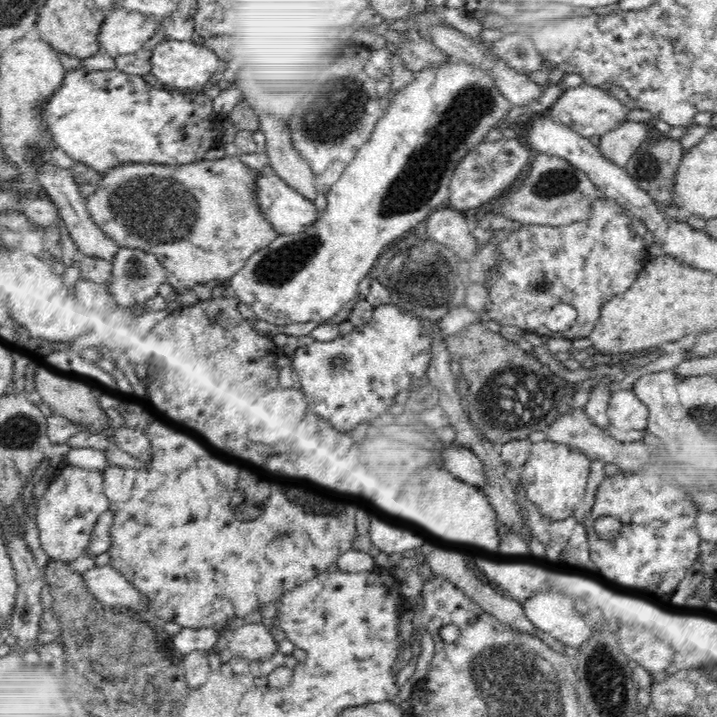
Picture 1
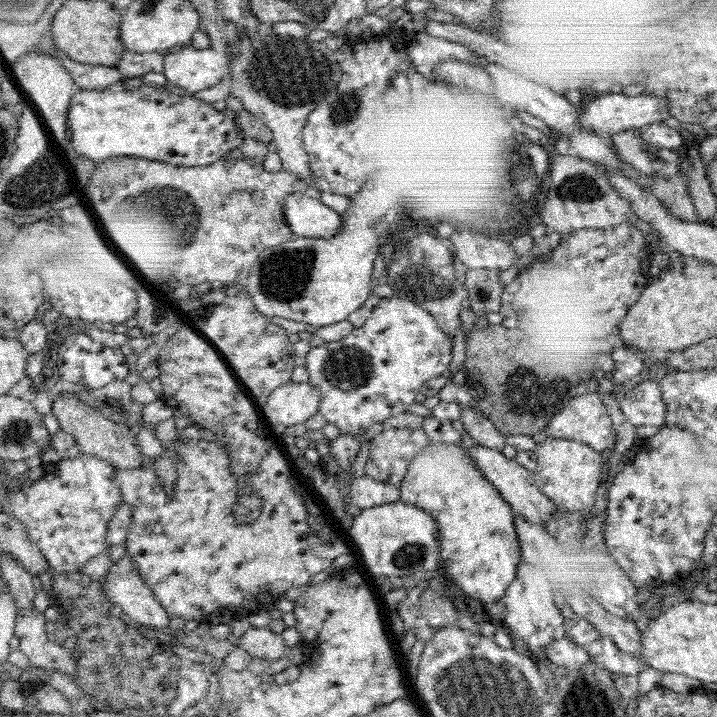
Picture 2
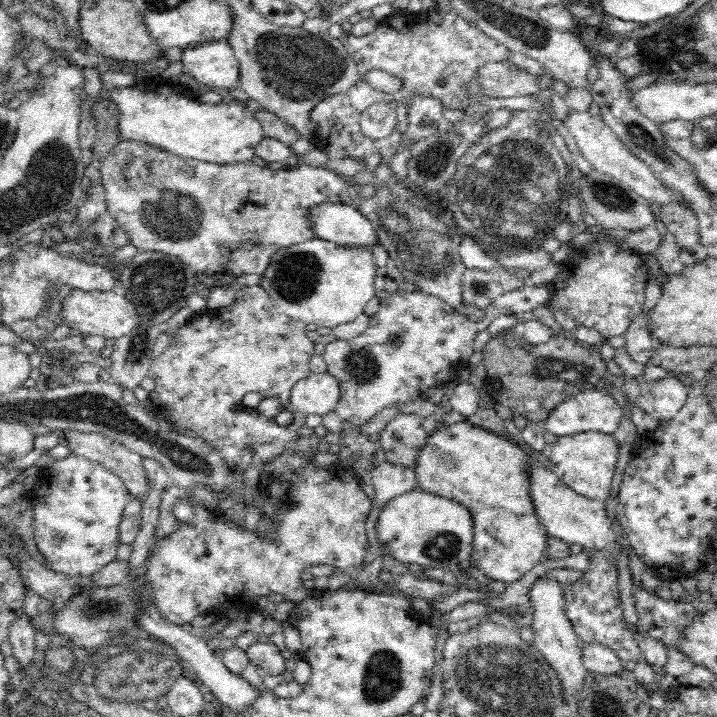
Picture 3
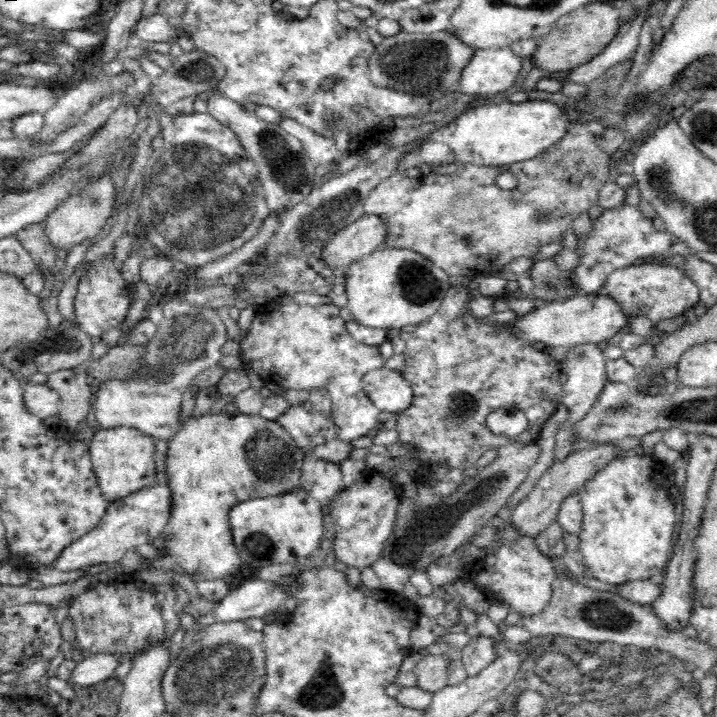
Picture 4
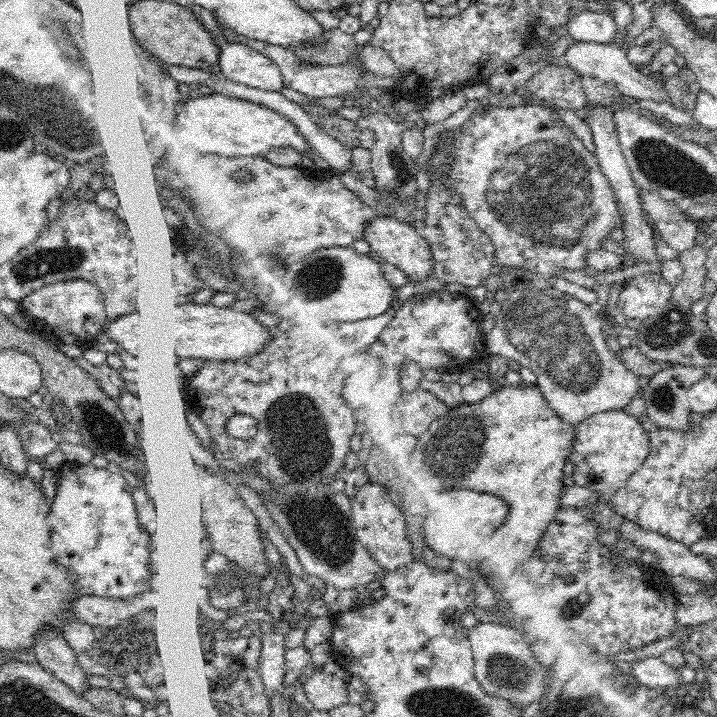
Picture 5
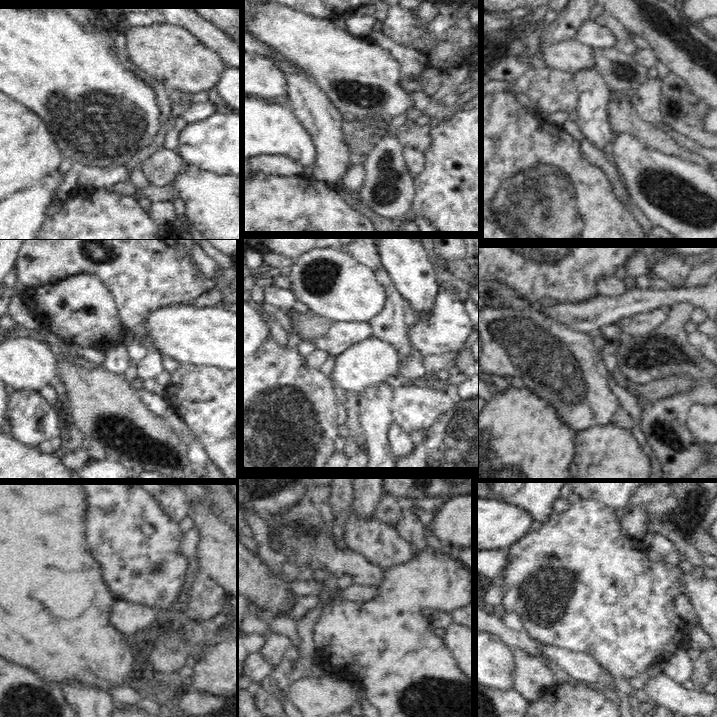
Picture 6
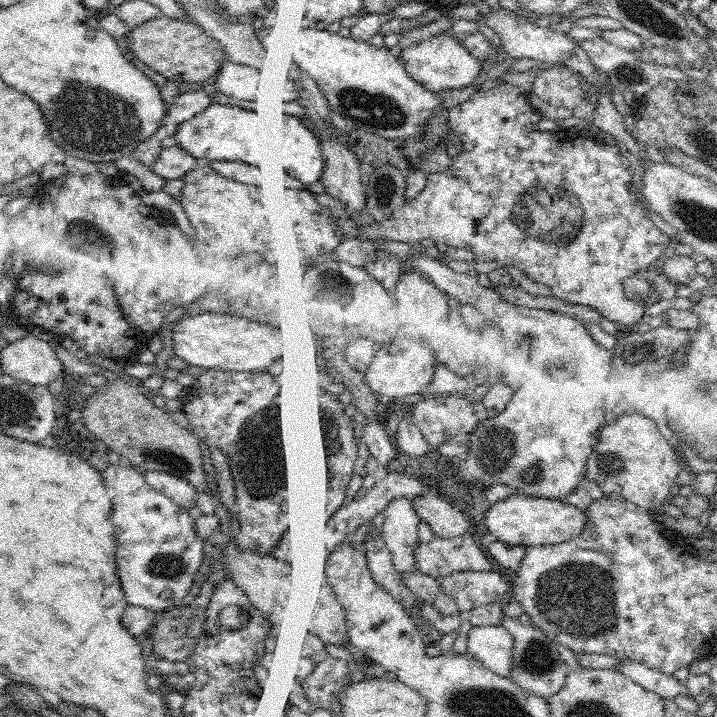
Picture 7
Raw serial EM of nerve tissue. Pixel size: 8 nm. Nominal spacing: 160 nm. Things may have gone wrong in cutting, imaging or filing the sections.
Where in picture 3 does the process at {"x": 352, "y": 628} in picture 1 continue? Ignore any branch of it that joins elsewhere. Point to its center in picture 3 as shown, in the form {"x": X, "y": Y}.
{"x": 372, "y": 655}

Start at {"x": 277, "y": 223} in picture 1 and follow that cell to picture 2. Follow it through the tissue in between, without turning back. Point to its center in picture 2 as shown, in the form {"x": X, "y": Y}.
{"x": 307, "y": 217}

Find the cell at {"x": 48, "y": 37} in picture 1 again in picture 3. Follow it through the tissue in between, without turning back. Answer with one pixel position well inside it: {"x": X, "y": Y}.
{"x": 115, "y": 28}

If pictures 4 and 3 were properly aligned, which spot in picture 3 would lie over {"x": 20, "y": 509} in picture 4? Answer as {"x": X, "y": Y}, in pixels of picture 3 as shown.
{"x": 696, "y": 509}

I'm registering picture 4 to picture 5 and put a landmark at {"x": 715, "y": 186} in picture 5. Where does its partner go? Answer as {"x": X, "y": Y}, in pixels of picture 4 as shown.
{"x": 20, "y": 196}

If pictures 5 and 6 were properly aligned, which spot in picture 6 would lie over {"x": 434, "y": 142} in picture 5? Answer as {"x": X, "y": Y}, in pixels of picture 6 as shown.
{"x": 429, "y": 143}

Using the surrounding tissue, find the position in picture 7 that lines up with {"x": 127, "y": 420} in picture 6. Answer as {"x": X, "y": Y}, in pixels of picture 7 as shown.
{"x": 126, "y": 421}

